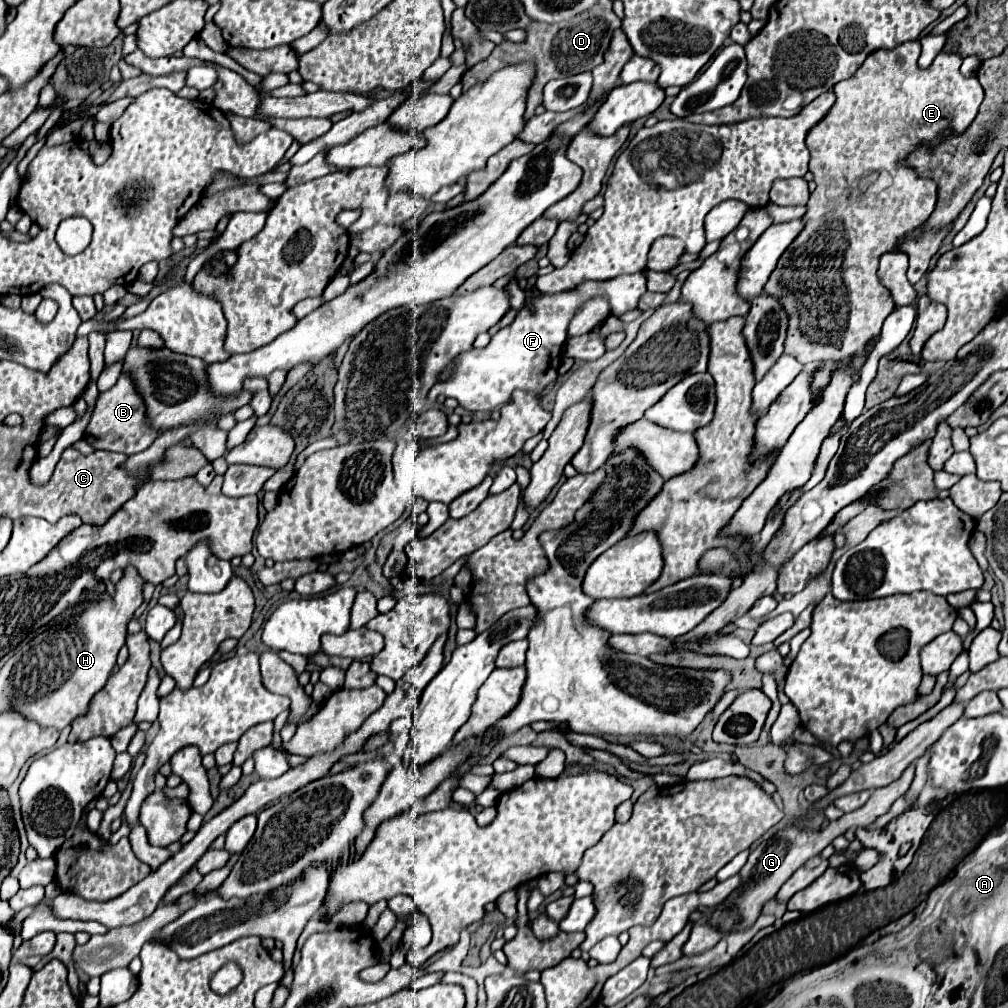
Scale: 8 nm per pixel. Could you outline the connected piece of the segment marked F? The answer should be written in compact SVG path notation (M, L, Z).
M646 272L640 274L622 274L606 282L586 282L574 292L562 294L540 294L534 296L536 312L532 314L526 306L518 312L516 320L498 330L492 336L490 344L482 350L472 348L458 356L458 368L452 380L444 384L434 384L428 392L428 400L434 402L440 394L446 398L458 400L464 410L470 412L492 412L506 404L514 390L532 390L542 392L548 384L552 384L558 376L558 366L562 360L562 344L568 338L568 324L576 314L576 308L594 296L606 296L612 306L612 314L620 316L628 310L634 310L640 296L646 292Z

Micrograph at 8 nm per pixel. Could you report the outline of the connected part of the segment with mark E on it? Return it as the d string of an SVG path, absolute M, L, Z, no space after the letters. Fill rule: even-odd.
M904 42L894 50L876 50L856 70L856 76L834 86L836 102L826 118L816 124L808 136L806 146L812 154L810 172L814 174L816 190L810 194L808 212L804 216L804 230L788 246L778 260L776 270L764 286L764 292L776 296L790 316L786 352L796 356L798 362L808 364L816 360L838 362L854 352L862 350L874 336L880 334L884 320L894 310L894 300L888 288L880 286L876 276L878 260L886 252L908 254L907 278L914 285L929 269L931 258L941 247L944 228L925 229L919 239L906 239L930 218L938 198L938 186L934 180L922 180L914 168L906 164L906 158L918 148L928 146L934 150L942 140L952 134L962 134L978 114L984 90L980 82L960 74L962 58L956 52L940 52L936 60L926 68L918 68L920 42Z

